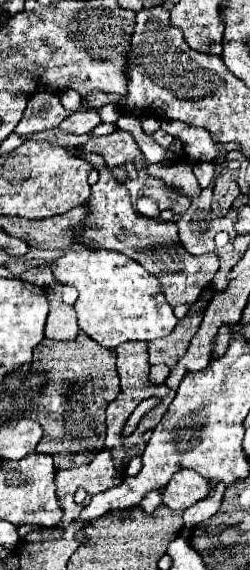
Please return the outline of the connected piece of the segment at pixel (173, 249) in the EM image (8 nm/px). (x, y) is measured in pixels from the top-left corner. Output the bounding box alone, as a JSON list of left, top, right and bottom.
[77,152,219,306]

